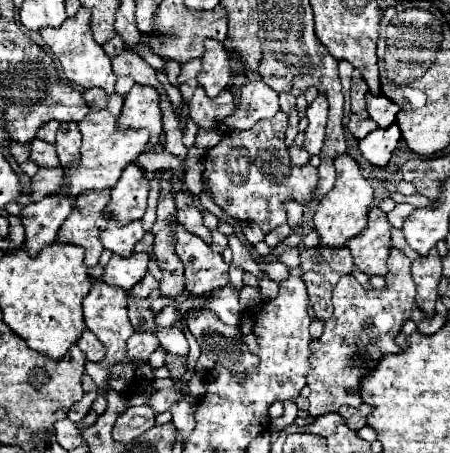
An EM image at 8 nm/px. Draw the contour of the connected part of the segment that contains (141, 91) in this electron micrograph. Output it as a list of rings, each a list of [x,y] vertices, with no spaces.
[[[134,85],[130,93],[124,95],[124,107],[118,117],[118,127],[144,127],[150,133],[150,145],[158,143],[158,135],[162,133],[162,111],[160,97],[154,87]]]

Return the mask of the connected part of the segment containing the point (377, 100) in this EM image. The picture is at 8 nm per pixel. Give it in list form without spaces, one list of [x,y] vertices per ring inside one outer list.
[[[366,93],[366,107],[368,107],[368,113],[370,117],[376,121],[378,127],[386,129],[390,127],[394,121],[396,121],[396,113],[400,111],[398,105],[388,99],[386,95],[378,95],[374,97],[372,93]]]

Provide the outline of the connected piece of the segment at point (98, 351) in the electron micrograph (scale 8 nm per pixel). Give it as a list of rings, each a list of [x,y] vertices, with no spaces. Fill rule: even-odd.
[[[84,329],[84,331],[82,331],[82,335],[80,335],[80,339],[78,339],[78,347],[86,353],[86,357],[88,357],[90,361],[100,361],[100,359],[104,359],[104,345],[100,345],[98,337],[94,337],[94,335],[90,333],[90,329]]]

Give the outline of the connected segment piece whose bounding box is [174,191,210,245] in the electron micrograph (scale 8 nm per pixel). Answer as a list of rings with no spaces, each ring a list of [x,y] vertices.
[[[178,191],[174,195],[174,201],[176,201],[176,217],[178,221],[194,235],[198,235],[200,239],[204,239],[208,245],[210,245],[210,229],[204,227],[202,223],[202,213],[194,207],[192,203],[192,197],[186,193],[186,191]]]

